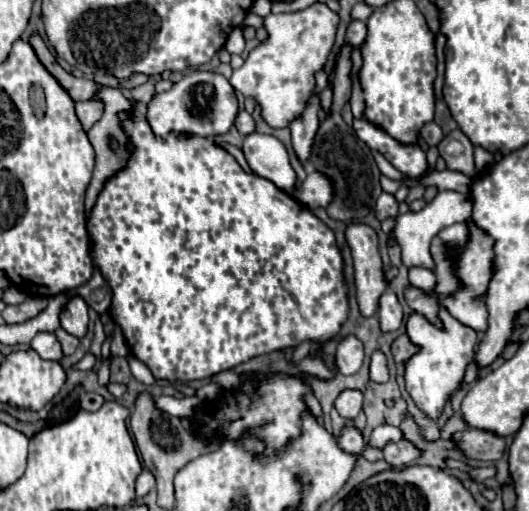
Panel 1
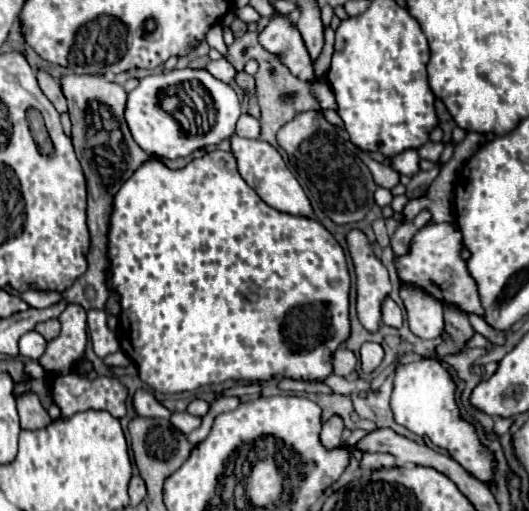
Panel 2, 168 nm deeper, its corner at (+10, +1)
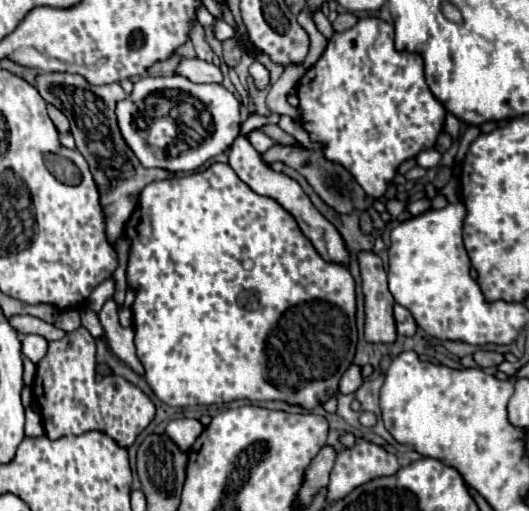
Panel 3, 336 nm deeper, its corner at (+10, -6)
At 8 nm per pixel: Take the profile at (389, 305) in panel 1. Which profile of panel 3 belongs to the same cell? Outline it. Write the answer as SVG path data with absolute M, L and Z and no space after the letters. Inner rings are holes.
M396 305L396 307L394 307L394 319L396 319L398 335L408 335L408 337L412 337L412 335L416 333L418 325L416 325L416 321L414 321L412 313L410 313L406 307Z

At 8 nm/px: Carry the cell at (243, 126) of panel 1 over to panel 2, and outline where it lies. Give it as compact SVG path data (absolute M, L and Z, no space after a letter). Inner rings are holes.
M240 114L238 122L236 122L236 134L244 136L244 138L258 138L258 134L260 134L258 120L252 118L250 114Z

